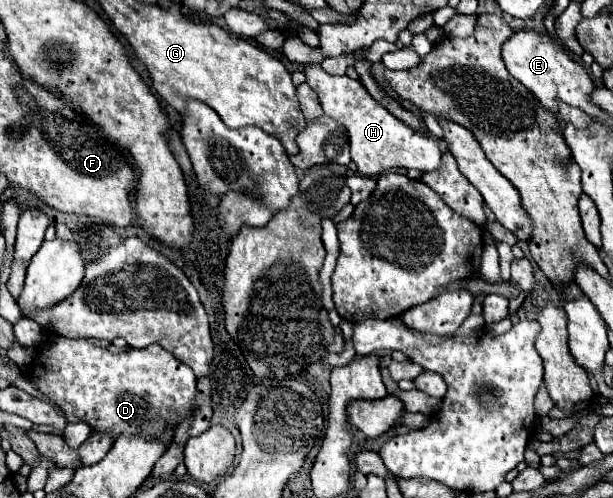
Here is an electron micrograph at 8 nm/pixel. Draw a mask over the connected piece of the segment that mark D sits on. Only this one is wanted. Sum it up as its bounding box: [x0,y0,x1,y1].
[29,337,197,439]

